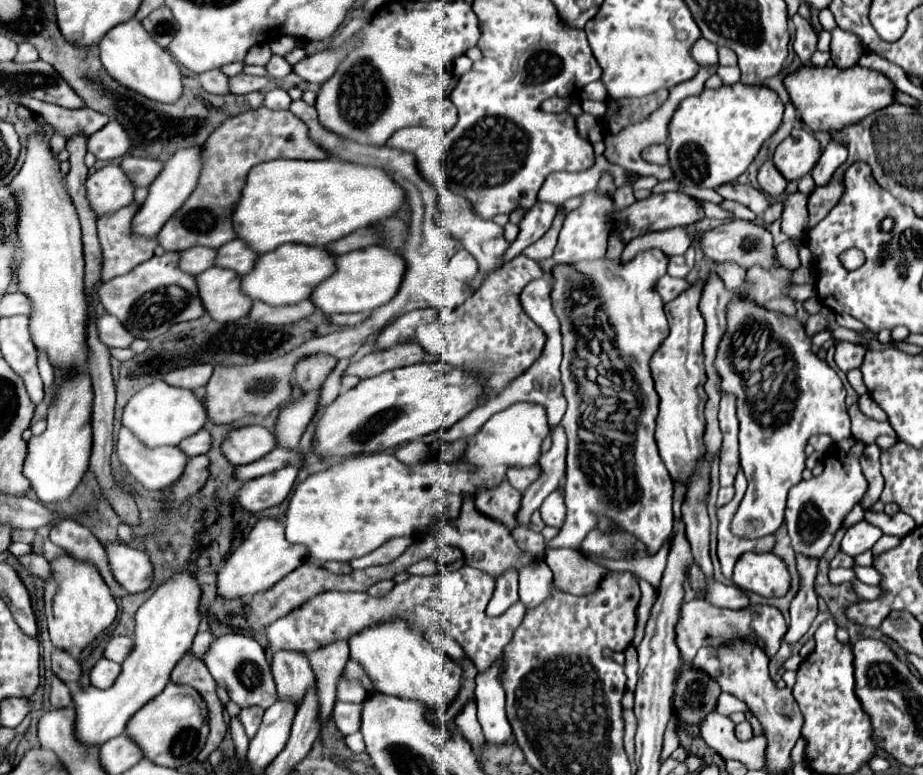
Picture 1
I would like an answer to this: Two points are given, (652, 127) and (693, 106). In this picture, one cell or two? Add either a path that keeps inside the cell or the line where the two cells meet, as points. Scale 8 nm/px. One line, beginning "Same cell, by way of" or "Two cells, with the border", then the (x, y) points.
Two cells, with the border (666, 143), (672, 115), (680, 106), (680, 103), (688, 97), (699, 95), (705, 88)

